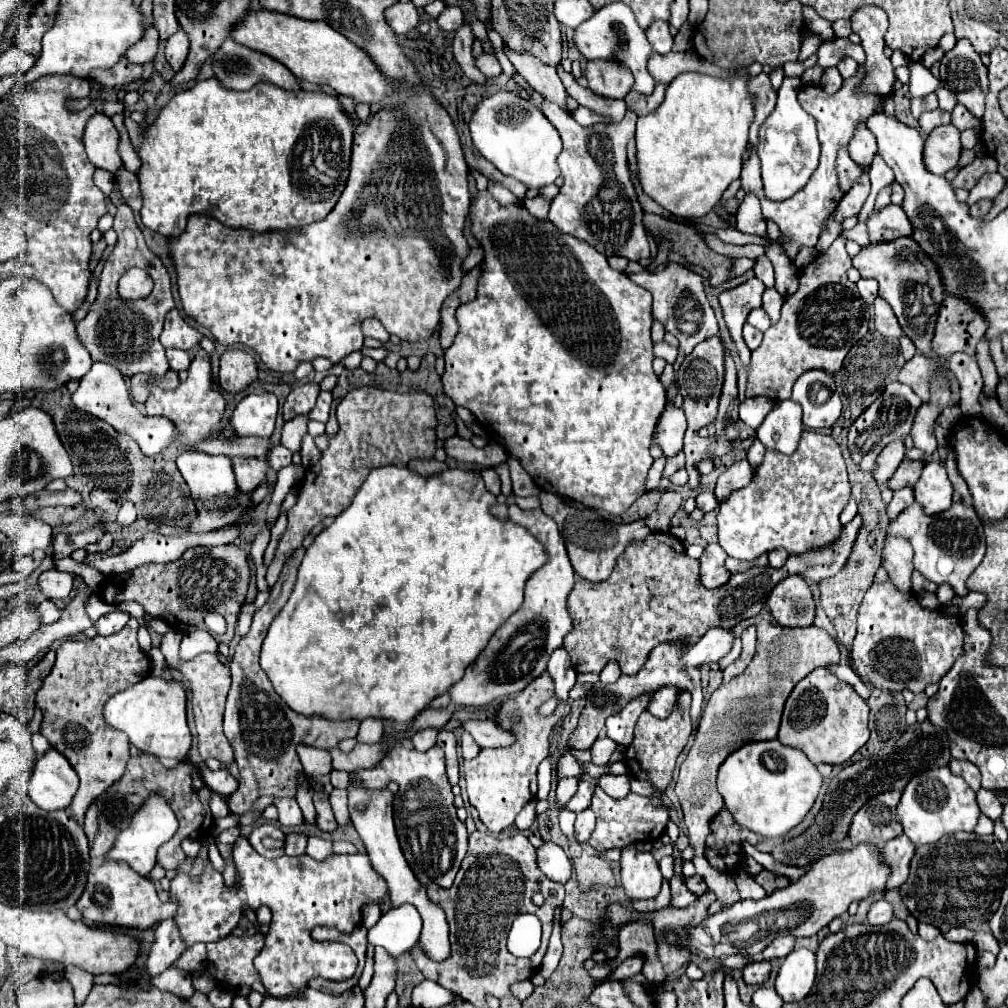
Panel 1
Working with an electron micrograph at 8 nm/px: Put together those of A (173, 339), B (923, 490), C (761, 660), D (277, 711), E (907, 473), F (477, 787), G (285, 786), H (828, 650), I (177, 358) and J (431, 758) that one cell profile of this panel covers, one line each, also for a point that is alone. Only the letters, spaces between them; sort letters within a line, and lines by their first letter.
A
B
C H
D G
E
F
I
J

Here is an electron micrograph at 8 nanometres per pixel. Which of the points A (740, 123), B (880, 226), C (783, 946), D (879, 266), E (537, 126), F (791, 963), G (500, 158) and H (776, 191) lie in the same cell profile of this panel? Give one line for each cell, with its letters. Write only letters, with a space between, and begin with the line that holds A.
A
B
C
D
E G
F
H

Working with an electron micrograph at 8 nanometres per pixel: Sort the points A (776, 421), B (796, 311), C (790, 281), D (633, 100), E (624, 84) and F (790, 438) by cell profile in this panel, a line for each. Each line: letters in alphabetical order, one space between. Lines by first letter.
A F
B
C
D
E

